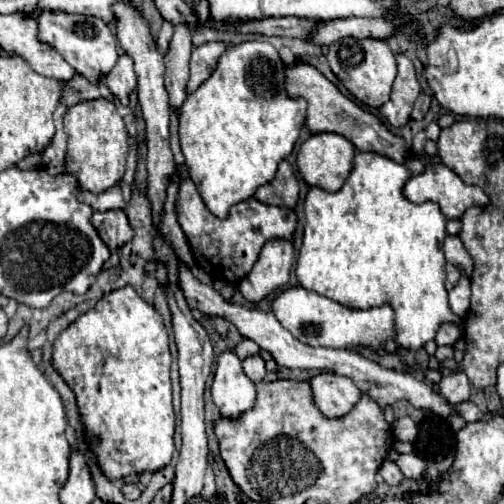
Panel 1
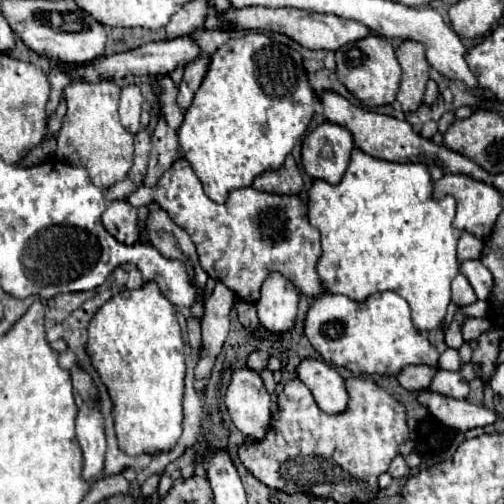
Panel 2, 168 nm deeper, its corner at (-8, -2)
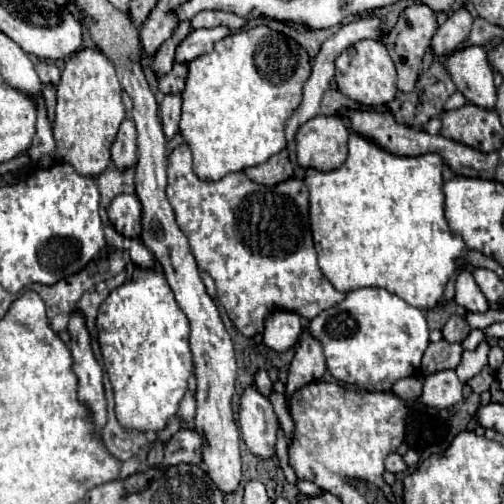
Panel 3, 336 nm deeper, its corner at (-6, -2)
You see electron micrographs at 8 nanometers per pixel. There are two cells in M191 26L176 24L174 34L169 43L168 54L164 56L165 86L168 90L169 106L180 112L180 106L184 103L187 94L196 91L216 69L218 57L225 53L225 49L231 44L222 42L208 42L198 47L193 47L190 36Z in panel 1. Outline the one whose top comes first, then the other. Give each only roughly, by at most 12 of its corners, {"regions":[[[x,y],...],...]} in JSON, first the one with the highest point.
{"regions":[[[176,24],[164,56],[169,106],[187,93],[191,26]],[[208,42],[192,48],[187,94],[196,91],[230,47]]]}

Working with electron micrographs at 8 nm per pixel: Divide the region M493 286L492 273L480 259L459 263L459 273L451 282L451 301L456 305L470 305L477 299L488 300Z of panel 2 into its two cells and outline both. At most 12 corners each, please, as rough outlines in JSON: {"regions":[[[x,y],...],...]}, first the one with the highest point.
{"regions":[[[479,258],[459,263],[477,299],[488,300],[493,277]],[[462,272],[451,282],[451,301],[470,305],[477,300]]]}

